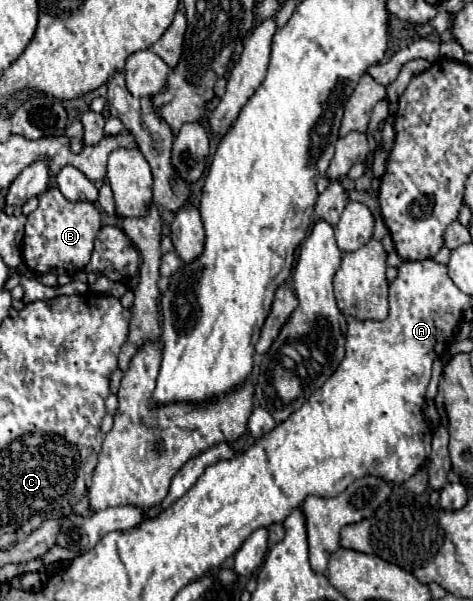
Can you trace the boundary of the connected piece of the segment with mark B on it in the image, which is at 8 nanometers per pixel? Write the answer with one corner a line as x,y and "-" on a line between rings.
49,187
39,195
39,207
29,215
22,241
22,255
28,269
41,275
68,274
81,271
91,259
91,247
97,231
101,229
101,215
93,203
71,203
59,189

